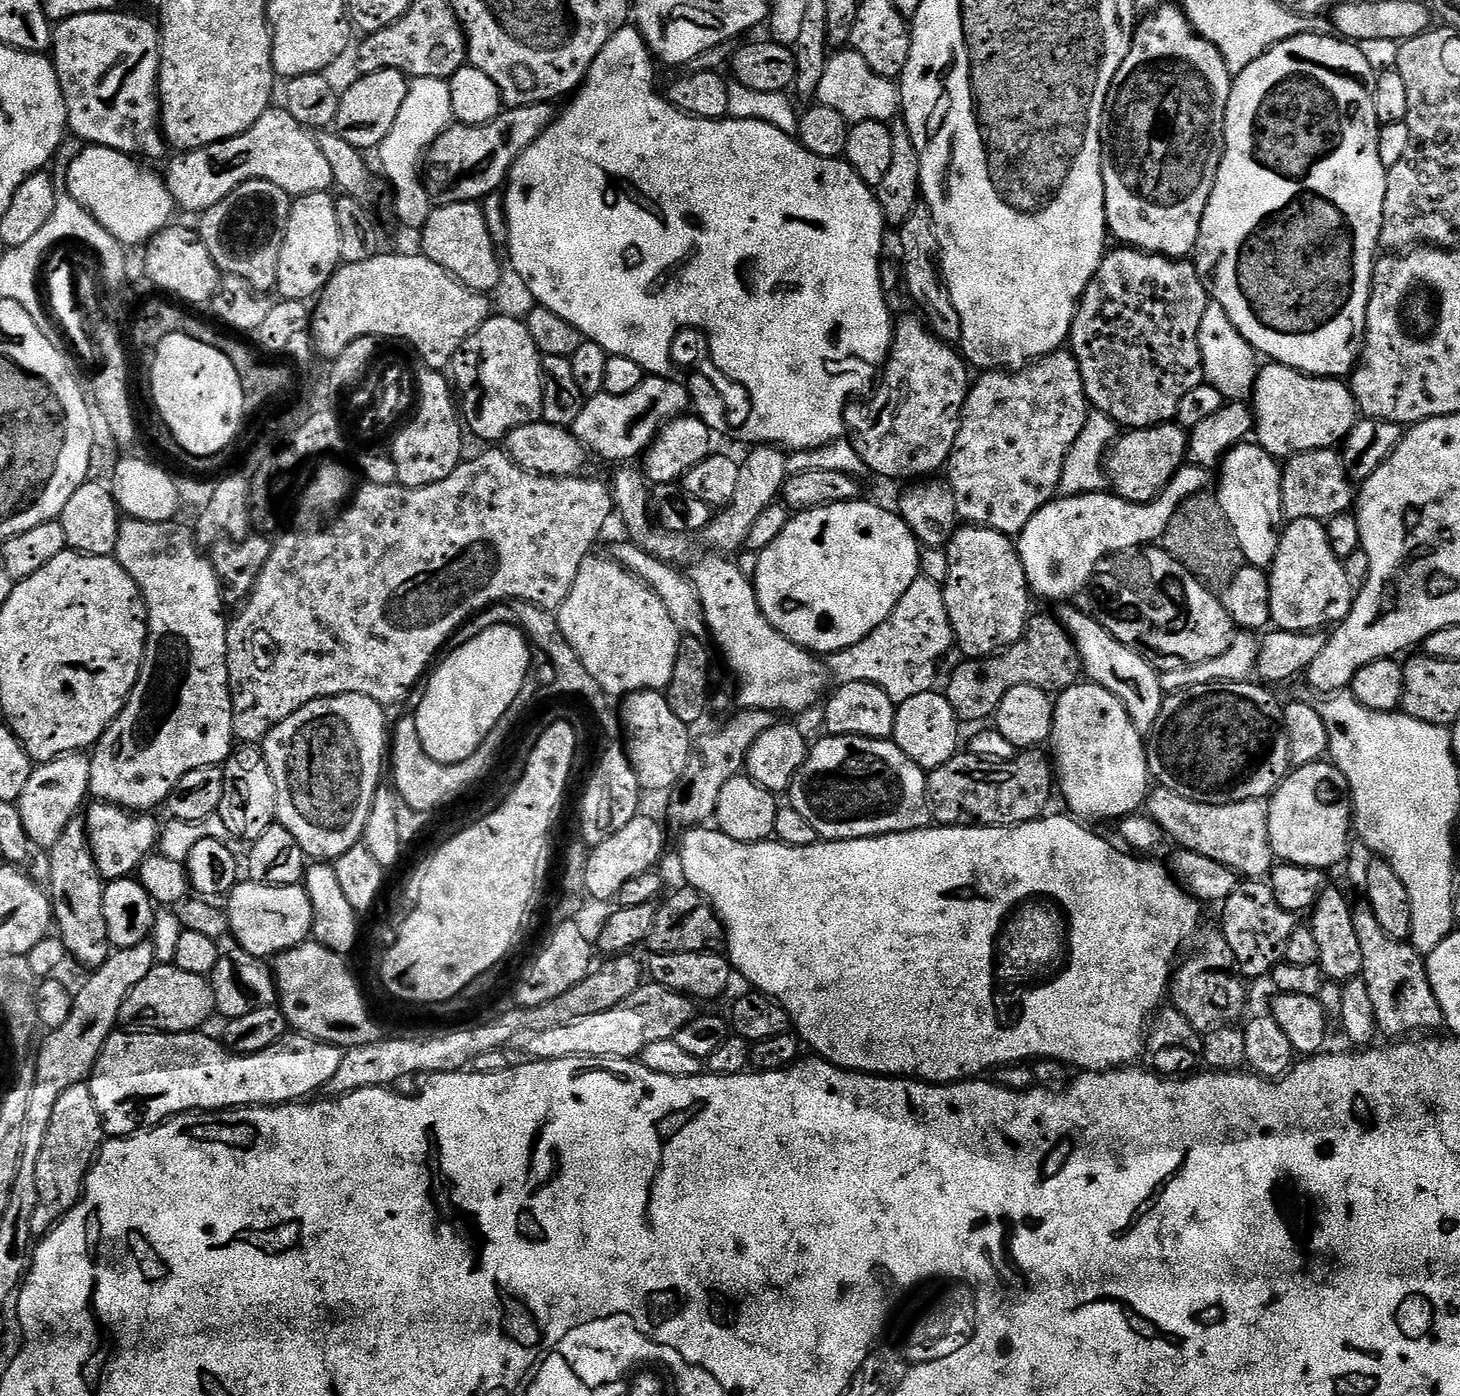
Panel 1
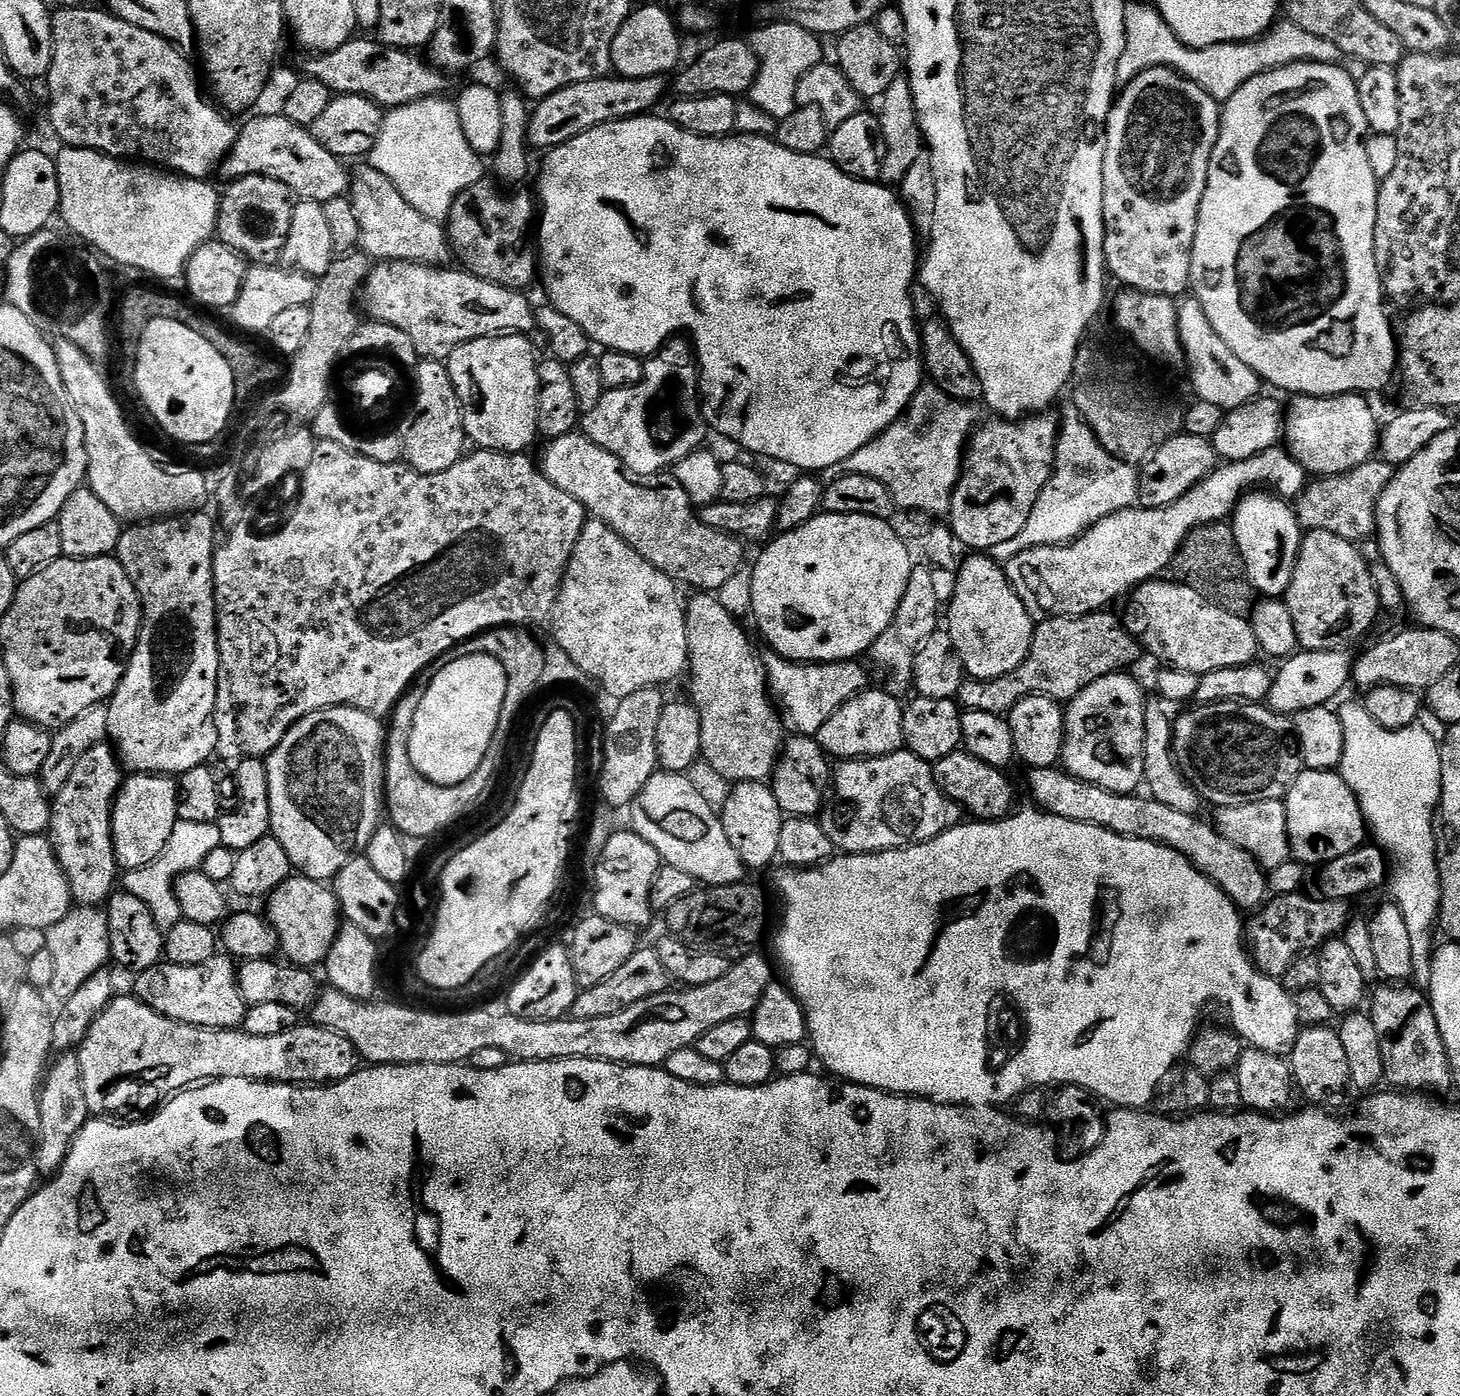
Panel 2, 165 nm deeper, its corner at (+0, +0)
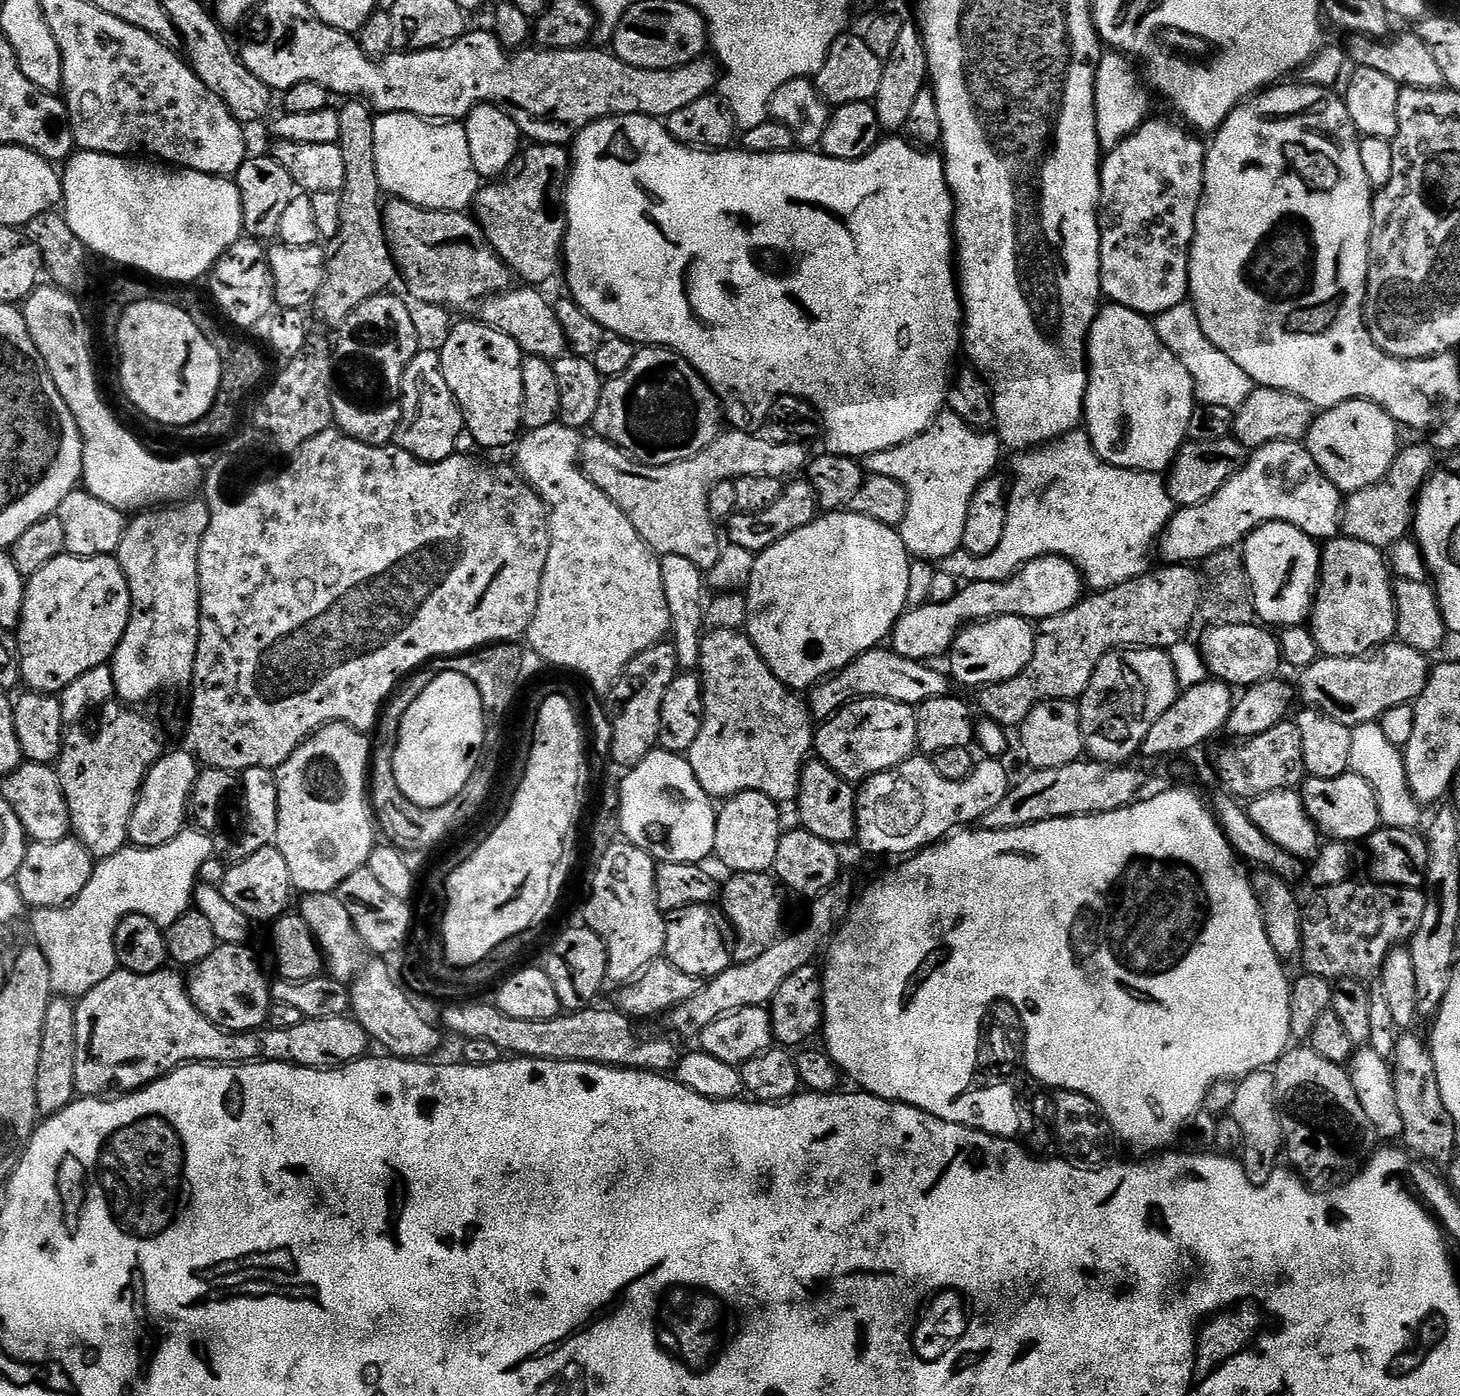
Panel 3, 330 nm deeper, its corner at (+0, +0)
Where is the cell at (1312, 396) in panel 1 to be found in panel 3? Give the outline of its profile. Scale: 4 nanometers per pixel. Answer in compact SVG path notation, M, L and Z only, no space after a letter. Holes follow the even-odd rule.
M1347 400L1333 408L1323 409L1313 419L1308 428L1306 447L1314 462L1322 470L1322 474L1341 494L1351 494L1358 490L1366 490L1366 486L1374 486L1390 470L1396 460L1398 443L1396 444L1398 425L1391 414L1382 406L1369 400Z

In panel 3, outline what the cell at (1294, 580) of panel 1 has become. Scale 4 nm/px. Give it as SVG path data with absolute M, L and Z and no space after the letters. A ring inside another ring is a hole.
M1343 534L1334 540L1329 540L1323 545L1320 554L1320 583L1316 586L1316 598L1312 601L1312 614L1310 617L1310 631L1314 642L1321 650L1324 656L1366 656L1373 650L1379 650L1389 643L1396 635L1396 610L1395 610L1395 594L1393 592L1394 576L1390 571L1389 561L1386 559L1385 553L1379 548L1370 546L1366 542L1358 542L1352 540Z

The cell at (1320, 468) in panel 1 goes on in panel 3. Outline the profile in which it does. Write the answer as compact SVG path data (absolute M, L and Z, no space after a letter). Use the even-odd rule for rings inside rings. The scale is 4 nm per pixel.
M1412 444L1409 448L1401 447L1383 480L1374 486L1366 486L1366 490L1351 493L1343 501L1343 535L1381 550L1391 550L1400 540L1405 539L1414 528L1414 513L1420 492L1434 471L1432 456L1433 449L1428 446L1423 448L1420 444Z

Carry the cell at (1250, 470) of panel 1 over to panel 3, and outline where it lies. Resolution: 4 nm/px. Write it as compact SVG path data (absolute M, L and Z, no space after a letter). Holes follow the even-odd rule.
M1264 524L1244 541L1242 555L1250 574L1254 606L1265 625L1276 630L1299 628L1311 617L1312 601L1320 583L1320 554L1317 541L1289 524Z

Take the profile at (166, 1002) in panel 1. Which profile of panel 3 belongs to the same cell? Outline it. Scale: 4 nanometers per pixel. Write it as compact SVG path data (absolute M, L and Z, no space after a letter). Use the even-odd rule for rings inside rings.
M220 944L206 962L195 965L188 976L188 996L196 1009L198 1009L211 1024L216 1024L225 1032L252 1032L256 1028L265 1027L272 1015L272 989L270 980L264 977L256 956L251 952L248 944Z

